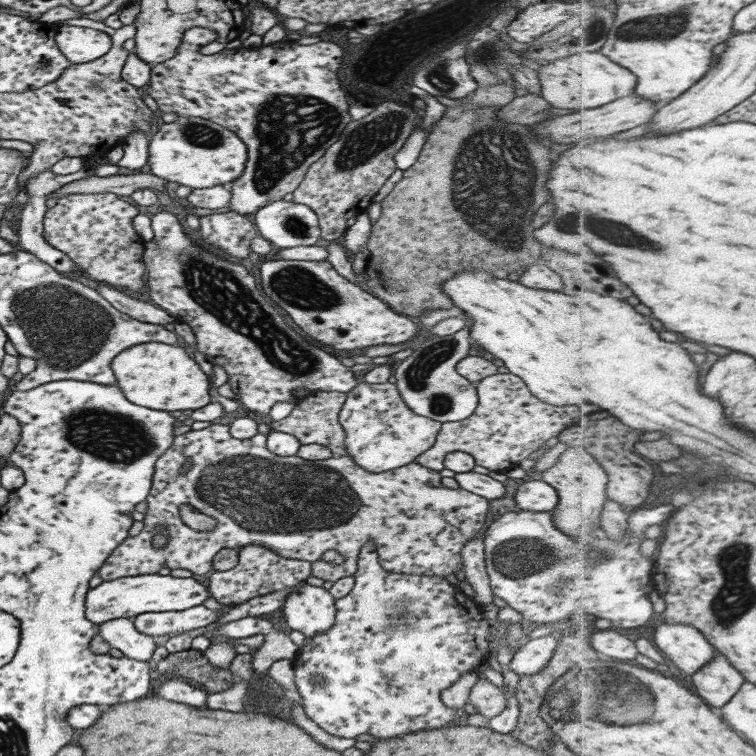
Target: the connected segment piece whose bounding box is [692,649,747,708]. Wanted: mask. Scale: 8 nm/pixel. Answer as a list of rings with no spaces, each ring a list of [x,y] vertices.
[[[718,649],[718,656],[693,676],[699,696],[714,708],[725,708],[744,687],[747,679]]]

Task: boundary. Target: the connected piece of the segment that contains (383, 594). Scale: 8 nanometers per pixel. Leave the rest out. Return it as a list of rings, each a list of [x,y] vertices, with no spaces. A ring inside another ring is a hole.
[[[372,540],[364,543],[364,546],[360,549],[357,570],[353,577],[355,578],[355,585],[352,587],[352,590],[344,596],[344,598],[335,599],[336,616],[334,617],[336,617],[336,622],[334,622],[334,626],[332,626],[326,634],[314,636],[314,638],[310,639],[308,644],[299,649],[299,652],[294,658],[295,684],[298,693],[303,699],[303,712],[307,714],[307,717],[311,721],[314,721],[331,736],[356,739],[356,737],[362,734],[369,734],[380,740],[380,738],[392,738],[392,736],[408,734],[408,732],[412,732],[412,730],[442,728],[442,726],[451,727],[452,724],[465,724],[466,720],[468,720],[468,712],[465,712],[465,708],[448,708],[448,706],[444,706],[440,699],[441,692],[450,688],[453,683],[460,680],[464,674],[473,671],[476,672],[476,668],[478,668],[480,664],[484,664],[484,660],[488,660],[488,656],[490,656],[492,652],[498,653],[504,646],[519,649],[529,641],[528,635],[522,629],[522,622],[506,621],[503,622],[506,624],[504,636],[498,640],[498,643],[494,643],[494,640],[496,640],[496,630],[492,630],[492,628],[494,628],[494,622],[492,622],[492,620],[484,614],[482,608],[480,608],[474,600],[470,599],[468,595],[463,593],[460,588],[452,585],[446,577],[386,571],[379,563],[376,543]],[[313,677],[319,678],[323,686],[313,684]]]

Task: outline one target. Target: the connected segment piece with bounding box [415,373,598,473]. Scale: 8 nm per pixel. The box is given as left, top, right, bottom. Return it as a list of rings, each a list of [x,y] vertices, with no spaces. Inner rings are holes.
[[[496,373],[476,385],[478,404],[468,418],[455,423],[442,423],[436,442],[417,456],[422,467],[440,473],[449,452],[462,451],[474,457],[475,464],[489,471],[506,472],[519,466],[524,458],[538,450],[550,438],[559,436],[576,420],[591,420],[598,414],[593,405],[552,406],[536,398],[527,384],[515,374]]]

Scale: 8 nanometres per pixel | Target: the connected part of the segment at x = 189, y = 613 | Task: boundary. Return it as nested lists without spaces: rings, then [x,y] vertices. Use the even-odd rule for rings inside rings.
[[[198,605],[180,612],[146,612],[132,619],[138,632],[148,636],[167,636],[167,634],[174,636],[216,622],[230,607],[234,606],[210,609]]]

